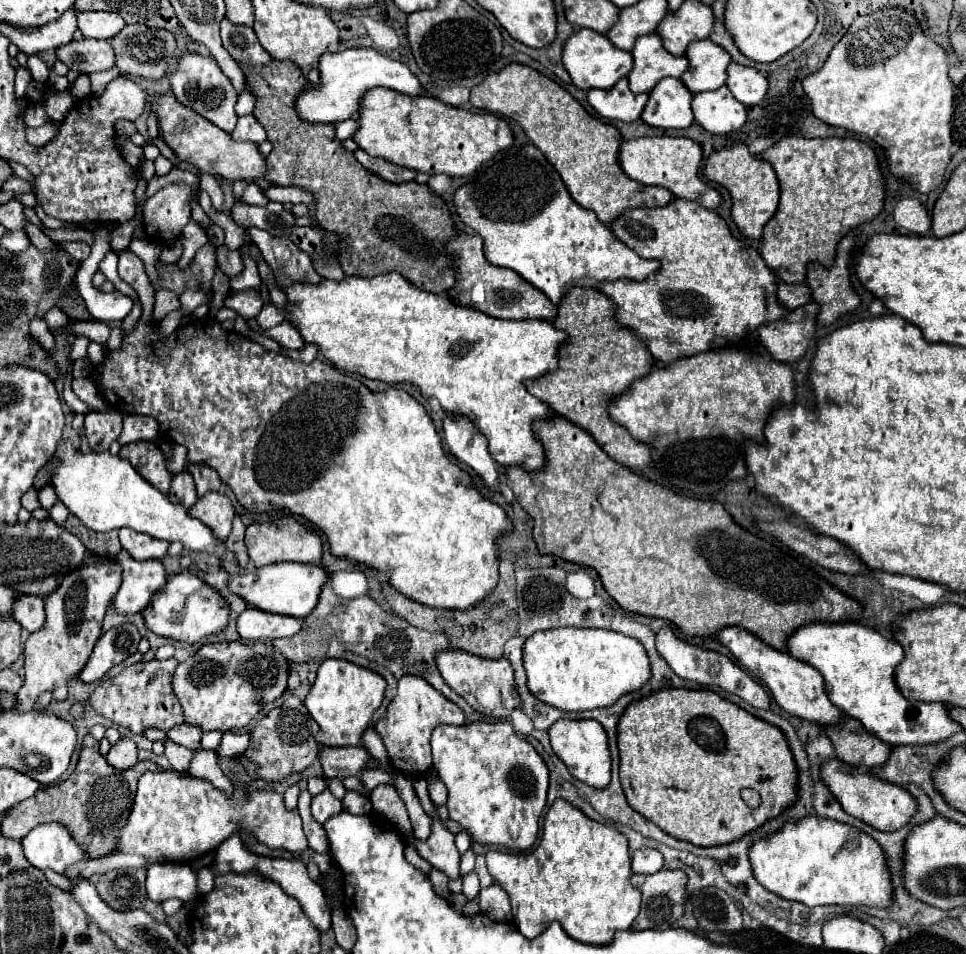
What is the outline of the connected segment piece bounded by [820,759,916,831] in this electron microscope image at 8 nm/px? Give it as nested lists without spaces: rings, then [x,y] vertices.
[[[828,759],[820,765],[820,779],[848,815],[862,819],[864,823],[868,823],[878,831],[898,831],[910,821],[910,817],[916,811],[916,801],[904,787],[872,777],[864,769],[848,767],[838,759]]]

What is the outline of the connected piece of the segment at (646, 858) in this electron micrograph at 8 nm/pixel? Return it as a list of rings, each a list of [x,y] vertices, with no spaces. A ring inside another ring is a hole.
[[[640,847],[634,855],[632,855],[632,871],[634,873],[658,873],[664,867],[664,857],[658,849],[650,849],[650,847]]]

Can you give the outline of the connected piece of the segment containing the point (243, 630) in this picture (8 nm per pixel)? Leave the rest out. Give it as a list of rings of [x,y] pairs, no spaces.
[[[246,609],[238,615],[236,631],[246,641],[292,637],[302,629],[302,621],[288,615],[268,615],[260,609]]]

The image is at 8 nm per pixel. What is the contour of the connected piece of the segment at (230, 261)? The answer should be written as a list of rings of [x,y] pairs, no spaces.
[[[222,245],[216,248],[217,253],[218,257],[224,257],[220,261],[220,268],[228,277],[236,277],[236,275],[240,275],[244,271],[239,251],[229,251]]]

